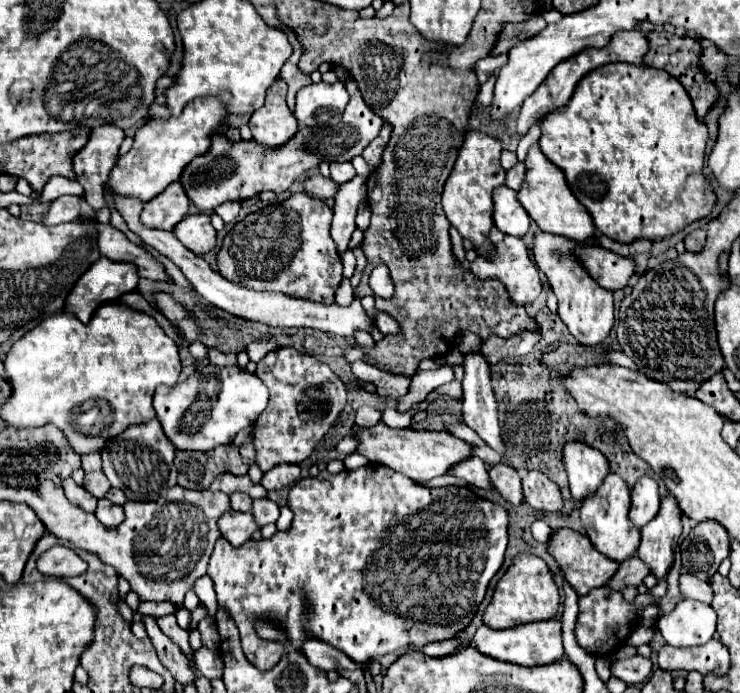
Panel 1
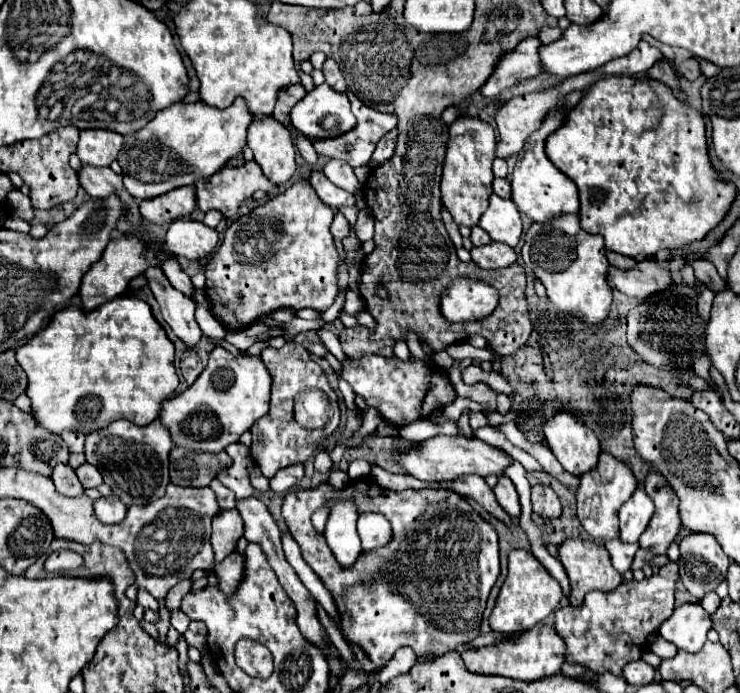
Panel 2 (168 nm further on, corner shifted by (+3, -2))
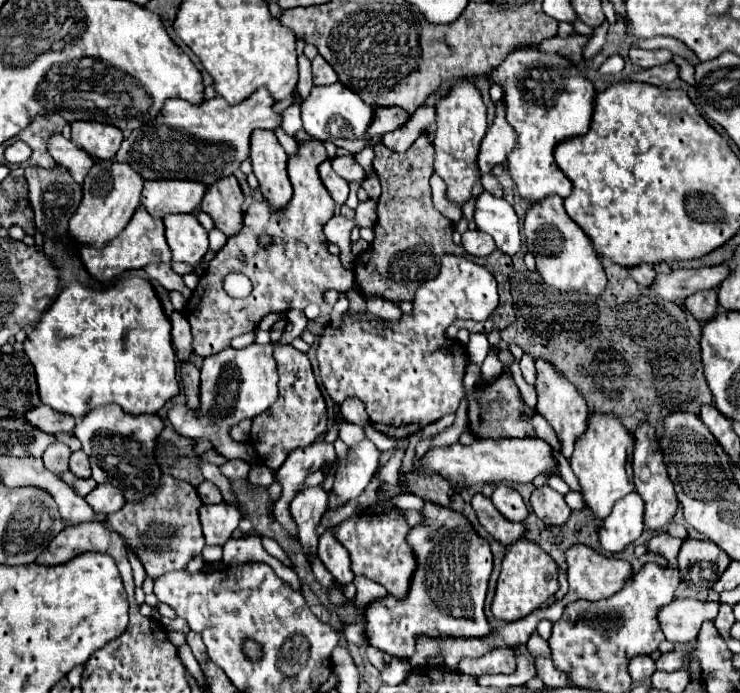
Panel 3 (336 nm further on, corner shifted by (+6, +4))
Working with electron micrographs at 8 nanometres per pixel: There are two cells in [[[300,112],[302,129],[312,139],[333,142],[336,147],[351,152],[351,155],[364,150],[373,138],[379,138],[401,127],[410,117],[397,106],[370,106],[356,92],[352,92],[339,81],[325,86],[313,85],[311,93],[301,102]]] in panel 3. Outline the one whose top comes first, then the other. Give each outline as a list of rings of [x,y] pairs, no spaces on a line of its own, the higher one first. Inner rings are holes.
[[[339,81],[325,86],[313,85],[311,93],[301,102],[300,112],[302,129],[312,139],[333,142],[336,147],[351,152],[351,155],[358,154],[370,144],[369,139],[364,138],[364,134],[372,119],[373,107]]]
[[[375,106],[364,138],[371,141],[373,138],[379,138],[379,136],[385,135],[387,132],[392,132],[392,130],[401,127],[409,117],[410,115],[407,115],[402,108],[397,106]]]

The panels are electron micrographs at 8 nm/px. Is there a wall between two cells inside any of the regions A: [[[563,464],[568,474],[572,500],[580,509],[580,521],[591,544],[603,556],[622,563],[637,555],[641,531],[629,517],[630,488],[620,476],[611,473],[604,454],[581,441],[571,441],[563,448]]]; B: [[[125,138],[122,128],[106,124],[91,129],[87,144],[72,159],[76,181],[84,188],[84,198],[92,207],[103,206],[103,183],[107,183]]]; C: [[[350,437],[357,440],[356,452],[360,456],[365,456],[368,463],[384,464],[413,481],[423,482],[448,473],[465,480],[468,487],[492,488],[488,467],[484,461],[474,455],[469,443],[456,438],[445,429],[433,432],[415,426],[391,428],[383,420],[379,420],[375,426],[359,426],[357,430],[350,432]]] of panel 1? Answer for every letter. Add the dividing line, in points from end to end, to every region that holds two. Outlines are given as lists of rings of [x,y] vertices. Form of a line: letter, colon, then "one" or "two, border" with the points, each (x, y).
A: two, border (610, 473), (595, 491), (579, 507)
B: one
C: two, border (473, 455), (457, 462), (448, 472)

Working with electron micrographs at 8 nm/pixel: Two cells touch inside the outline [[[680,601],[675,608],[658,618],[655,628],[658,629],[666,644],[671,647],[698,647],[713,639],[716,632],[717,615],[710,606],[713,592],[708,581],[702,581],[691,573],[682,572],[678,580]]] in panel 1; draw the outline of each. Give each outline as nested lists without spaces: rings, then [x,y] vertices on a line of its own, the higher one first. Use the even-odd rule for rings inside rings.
[[[682,572],[678,580],[680,589],[680,597],[682,599],[692,599],[711,604],[713,600],[713,592],[708,581],[702,581],[691,573]]]
[[[681,598],[669,614],[658,618],[655,628],[671,647],[698,647],[713,639],[717,618],[709,604]]]

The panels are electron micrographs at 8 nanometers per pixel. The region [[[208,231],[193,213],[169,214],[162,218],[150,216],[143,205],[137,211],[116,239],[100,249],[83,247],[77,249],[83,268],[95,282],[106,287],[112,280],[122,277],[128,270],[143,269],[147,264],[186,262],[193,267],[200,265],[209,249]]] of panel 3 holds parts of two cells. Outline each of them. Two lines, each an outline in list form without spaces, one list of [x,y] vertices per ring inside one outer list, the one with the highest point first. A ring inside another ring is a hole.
[[[143,205],[138,206],[121,233],[116,239],[110,240],[105,247],[100,249],[83,247],[77,251],[85,272],[103,287],[112,280],[122,277],[128,270],[143,269],[147,264],[152,263],[172,263],[171,248],[165,237],[164,219],[150,216]]]
[[[193,213],[164,216],[165,237],[172,261],[200,265],[209,249],[208,231]]]

